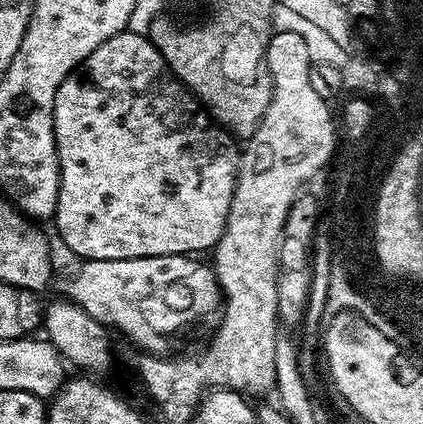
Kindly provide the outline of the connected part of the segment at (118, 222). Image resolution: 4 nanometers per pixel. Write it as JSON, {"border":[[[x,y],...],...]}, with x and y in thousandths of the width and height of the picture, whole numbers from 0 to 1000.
{"border":[[[296,75],[260,85],[260,94],[251,94],[251,104],[232,104],[232,113],[222,113],[222,123],[213,123],[208,139],[187,160],[173,165],[165,179],[156,179],[156,189],[147,189],[147,198],[137,208],[137,226],[128,236],[128,302],[132,304],[132,363],[142,373],[142,450],[137,453],[137,481],[132,483],[128,531],[132,531],[135,547],[142,550],[144,566],[182,599],[182,611],[288,613],[291,608],[371,608],[374,604],[402,604],[404,599],[454,604],[466,597],[461,590],[499,592],[508,583],[511,568],[520,564],[525,547],[534,538],[534,519],[544,500],[544,472],[553,462],[558,408],[567,394],[572,354],[563,342],[560,328],[541,316],[527,297],[513,297],[504,288],[501,271],[463,238],[454,215],[407,172],[407,163],[397,158],[392,142],[374,123],[374,113],[364,113],[364,104],[348,85]]]}

